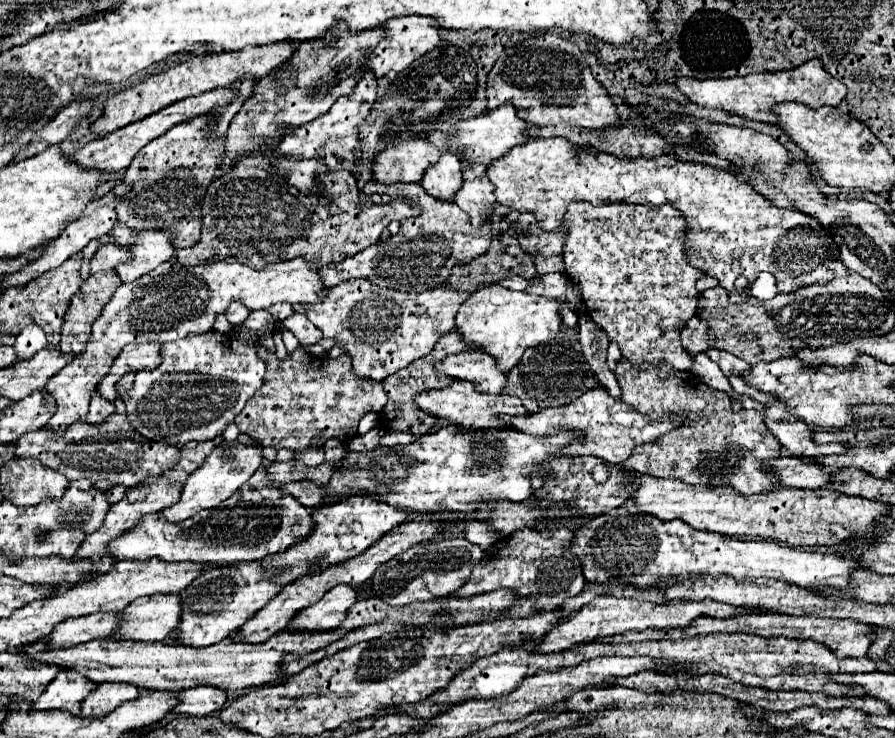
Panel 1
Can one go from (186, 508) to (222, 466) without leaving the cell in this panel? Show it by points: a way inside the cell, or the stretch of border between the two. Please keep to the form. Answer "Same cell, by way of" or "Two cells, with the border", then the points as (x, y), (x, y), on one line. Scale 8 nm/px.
Same cell, by way of (207, 487)

